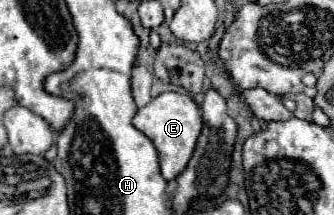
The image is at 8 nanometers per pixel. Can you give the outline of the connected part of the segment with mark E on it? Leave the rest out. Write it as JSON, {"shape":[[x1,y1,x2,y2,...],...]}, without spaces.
{"shape":[[178,91,160,93,148,105,138,109,132,123,136,129,140,129,144,135,148,135,152,139,152,143,156,145,158,155,160,155,162,177,166,181,170,181,176,175,180,175,184,171,184,167,188,165,188,161,194,153,194,147,196,147,198,135,202,131,202,115,200,115,200,109,194,103,194,99,190,95,184,95]]}

